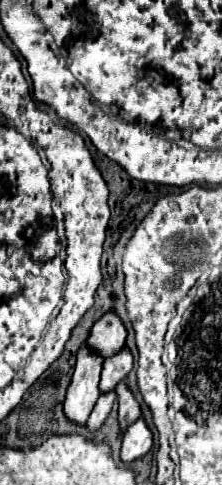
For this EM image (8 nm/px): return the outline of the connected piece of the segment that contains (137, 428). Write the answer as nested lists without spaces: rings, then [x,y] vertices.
[[[137,419],[131,427],[127,427],[125,437],[123,437],[123,447],[121,447],[121,459],[125,463],[133,463],[135,459],[143,457],[153,445],[153,433],[147,427],[145,419]]]

